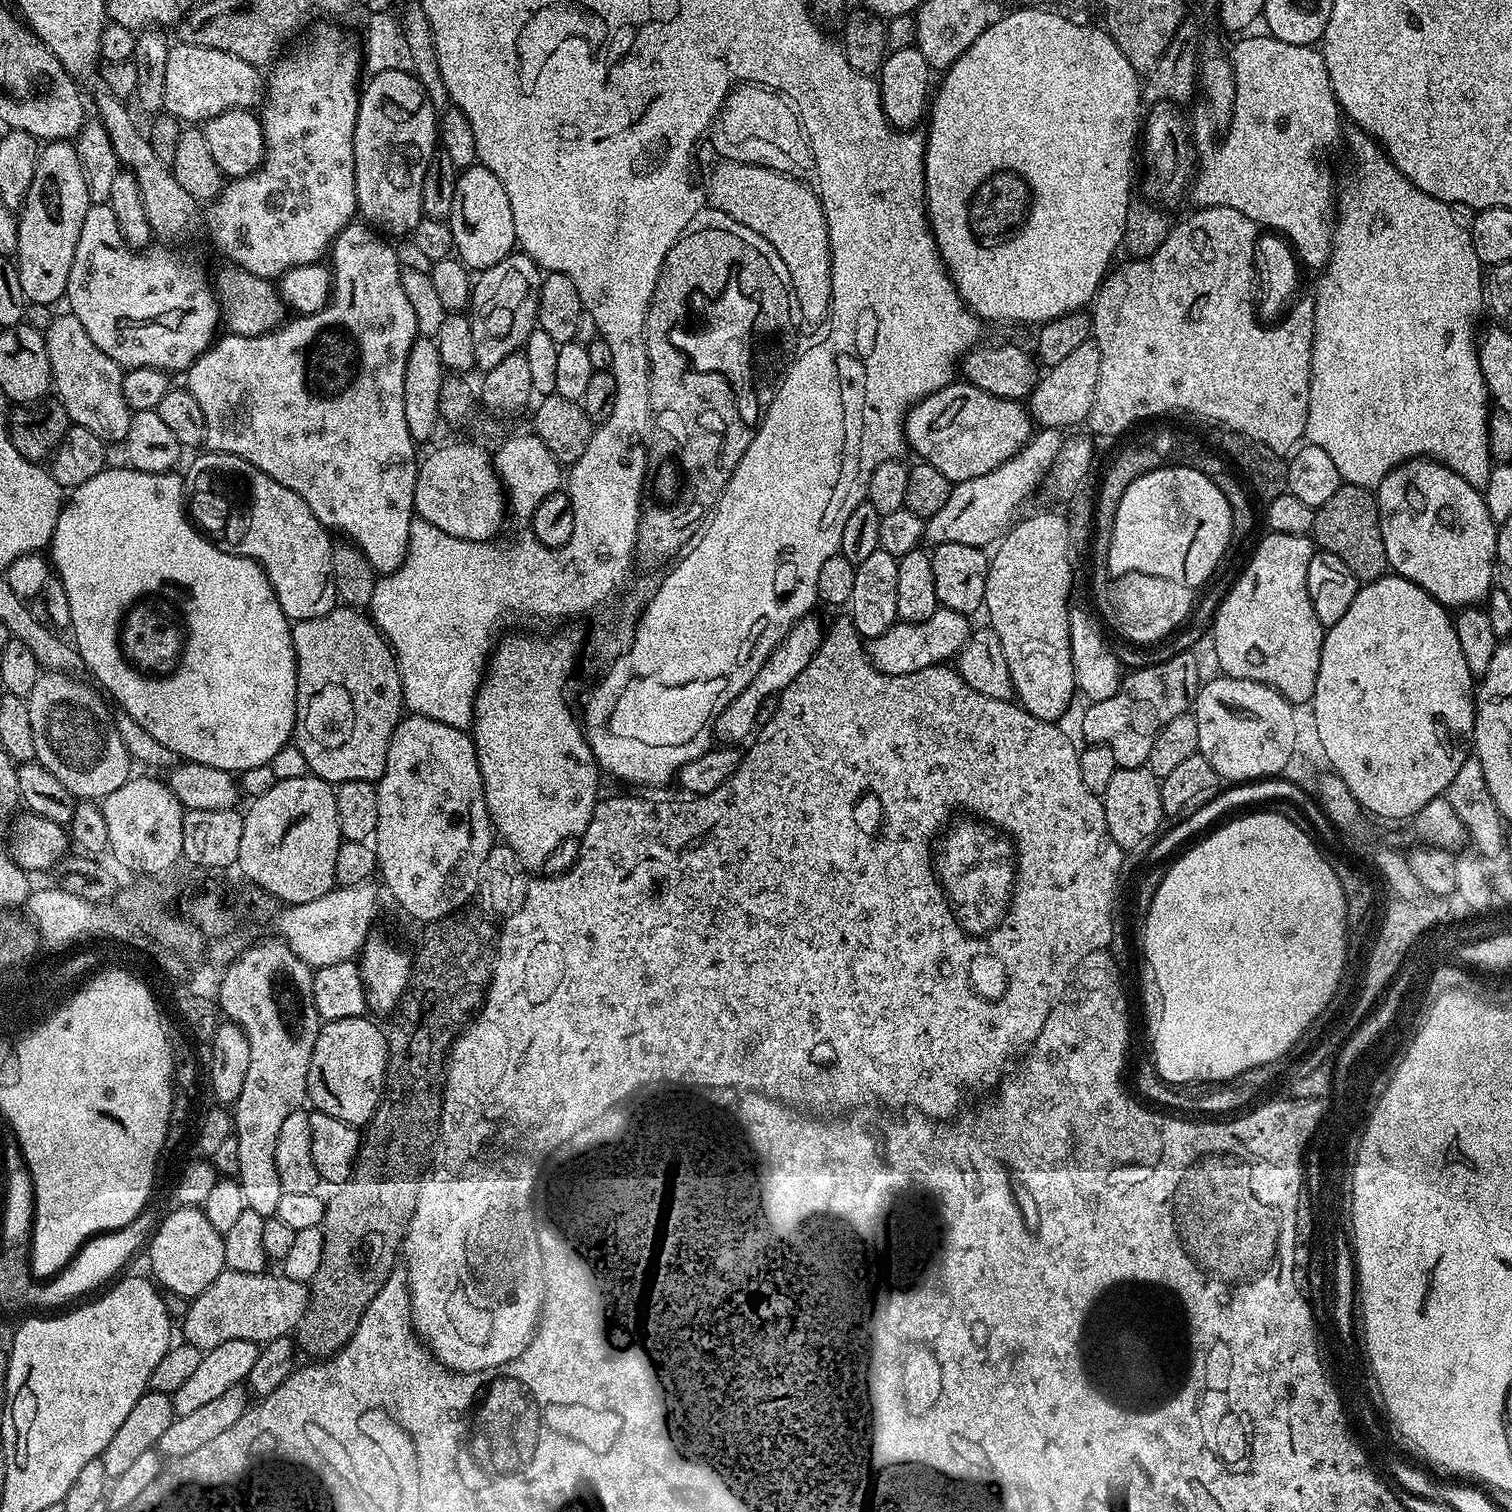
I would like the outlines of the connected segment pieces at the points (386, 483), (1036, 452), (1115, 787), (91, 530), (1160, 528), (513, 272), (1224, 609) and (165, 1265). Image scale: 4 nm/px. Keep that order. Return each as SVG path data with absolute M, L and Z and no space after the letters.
M353 222L349 224L332 241L330 260L332 256L333 265L331 264L331 267L334 269L334 279L332 294L325 308L309 316L297 315L292 318L296 320L289 319L279 328L274 328L271 332L261 336L221 335L190 365L186 373L186 379L188 379L186 388L192 392L195 401L201 406L202 415L205 418L204 444L211 451L234 454L239 460L245 460L258 466L258 470L270 474L270 478L274 478L274 482L282 482L282 486L294 490L294 494L298 494L298 498L302 498L302 502L306 502L306 506L310 506L310 510L314 510L314 518L318 518L318 522L333 533L341 532L344 535L341 537L347 538L355 544L378 574L387 574L398 570L408 553L410 526L416 510L414 486L418 467L418 455L416 456L418 445L412 439L410 426L406 426L404 379L410 350L418 339L421 329L419 330L420 324L416 321L416 308L412 305L407 290L404 289L403 278L400 277L402 269L396 257L395 247L391 243L388 245L387 242L389 243L379 231L373 230L367 223Z
M1040 428L1021 452L1014 454L1014 458L1002 466L990 470L990 474L953 483L950 499L942 506L942 510L925 519L923 539L927 543L929 540L932 546L961 544L987 549L995 545L1016 523L1021 515L1020 507L1035 494L1036 487L1045 483L1047 472L1056 461L1064 442L1061 429Z
M1117 767L1102 799L1110 838L1114 838L1114 842L1118 842L1118 846L1125 853L1131 854L1135 848L1147 849L1157 839L1161 831L1160 822L1163 822L1165 815L1160 797L1160 780L1147 767Z
M131 466L122 469L106 467L94 478L71 489L64 507L60 509L60 517L52 535L50 564L66 588L72 615L70 632L76 635L75 648L85 660L87 671L93 676L91 679L113 701L116 699L120 703L119 711L134 718L162 746L174 750L181 761L214 766L218 770L239 774L254 766L271 764L274 754L278 754L278 750L282 750L282 746L293 739L296 727L296 655L292 645L292 624L270 586L263 563L232 550L223 552L189 520L183 506L184 481L176 475L175 471L140 472Z
M1156 466L1126 486L1126 494L1118 502L1108 556L1130 556L1130 564L1144 564L1144 572L1174 574L1175 580L1200 580L1200 572L1219 569L1220 559L1233 540L1230 506L1213 477L1193 468Z
M513 251L502 262L483 269L475 277L470 301L474 330L474 358L481 373L498 366L511 352L521 351L530 334L538 327L542 269L523 252Z
M1268 532L1256 544L1244 573L1237 578L1219 601L1220 609L1216 612L1216 621L1210 628L1212 648L1216 651L1216 660L1220 663L1219 671L1226 676L1246 678L1262 682L1278 690L1294 706L1307 705L1314 694L1318 682L1318 666L1322 658L1324 645L1324 625L1318 622L1314 606L1308 593L1308 571L1310 558L1314 551L1311 535L1295 536Z
M173 1207L173 1212L164 1221L155 1225L147 1245L148 1260L152 1263L151 1275L161 1289L171 1295L191 1298L202 1294L224 1267L224 1238L221 1232L210 1226L210 1218L206 1218L203 1207Z

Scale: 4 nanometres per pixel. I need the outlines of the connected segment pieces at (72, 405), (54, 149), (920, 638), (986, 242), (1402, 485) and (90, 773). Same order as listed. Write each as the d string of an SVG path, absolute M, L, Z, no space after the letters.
M74 315L54 317L43 333L46 354L50 354L54 392L63 404L69 421L90 430L102 441L123 441L130 430L133 413L126 402L126 394L122 394L125 369L90 342L90 334L86 334L82 322L78 322Z
M54 140L45 143L40 150L40 156L36 159L34 166L34 182L30 182L30 190L26 192L26 202L18 210L18 250L14 257L18 278L22 278L22 294L29 305L32 304L52 304L55 300L63 301L68 291L68 279L70 278L70 266L74 266L74 250L78 250L78 234L82 234L82 222L86 222L86 210L92 207L93 203L90 194L87 192L87 178L83 172L82 162L79 160L75 147L66 140Z
M939 607L921 624L894 623L890 626L890 630L867 641L868 660L879 672L891 676L914 674L918 670L947 665L949 661L959 656L966 646L968 637L974 631L973 625L968 625L968 620L969 617L965 613Z
M1020 8L1017 12L1008 12L1001 20L993 19L989 23L988 29L982 34L978 34L978 38L974 38L974 46L970 46L970 50L966 50L966 54L962 54L962 58L958 58L958 62L954 62L952 67L943 73L944 81L941 82L940 89L938 89L938 84L934 95L931 97L930 119L927 121L929 124L928 128L926 127L926 139L924 141L924 203L928 210L928 226L932 230L932 236L936 239L936 249L940 251L940 259L943 260L945 268L948 269L948 275L955 282L958 294L968 305L970 311L975 312L981 321L997 320L1000 324L1033 324L1033 326L1039 326L1049 324L1052 320L1062 318L1071 312L1087 309L1096 299L1096 292L1100 288L1100 283L1104 281L1104 277L1113 267L1114 261L1112 259L1115 258L1116 251L1121 251L1128 209L1134 203L1134 197L1132 197L1132 151L1137 151L1138 141L1132 137L1132 131L1142 128L1142 108L1140 112L1140 106L1142 107L1142 80L1134 70L1134 66L1130 66L1130 62L1126 62L1126 54L1122 54L1122 50L1118 50L1111 34L1103 27L1094 27L1091 23L1078 25L1075 22L1070 22L1056 10L1047 12L1044 8Z
M1417 458L1390 470L1374 495L1380 515L1382 542L1386 542L1388 567L1395 575L1414 582L1449 610L1471 608L1487 597L1494 587L1494 573L1497 571L1498 524L1486 506L1481 489L1437 460Z
M45 671L26 699L30 726L34 729L36 760L72 796L100 802L128 781L134 761L122 742L113 709L108 709L109 701L91 683L84 682L66 673Z

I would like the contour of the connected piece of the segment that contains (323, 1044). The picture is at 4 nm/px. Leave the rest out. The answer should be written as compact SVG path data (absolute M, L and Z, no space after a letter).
M362 1015L321 1023L308 1067L307 1103L317 1112L353 1126L367 1125L384 1094L388 1038L375 1019L368 1019L372 1018Z

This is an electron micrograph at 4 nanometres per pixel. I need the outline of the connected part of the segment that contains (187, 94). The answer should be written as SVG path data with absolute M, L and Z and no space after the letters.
M173 43L166 58L164 112L181 122L203 122L231 108L255 109L266 92L260 72L257 65L234 54L206 46Z

